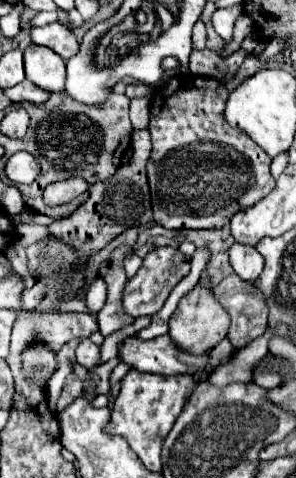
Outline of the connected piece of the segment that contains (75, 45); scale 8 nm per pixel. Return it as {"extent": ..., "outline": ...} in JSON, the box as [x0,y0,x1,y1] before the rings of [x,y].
{"extent":[31,22,79,60],"outline":[[[53,22],[53,24],[47,24],[47,26],[33,26],[31,28],[31,40],[39,46],[47,46],[51,48],[53,52],[57,52],[63,60],[71,58],[73,54],[77,54],[79,50],[79,42],[77,38],[73,36],[73,32],[69,28],[65,28],[63,24],[59,22]]]}

